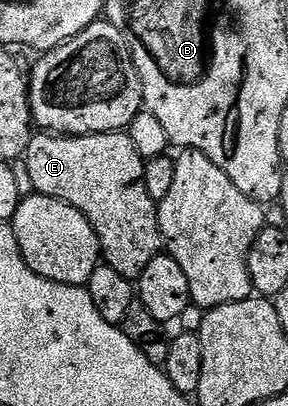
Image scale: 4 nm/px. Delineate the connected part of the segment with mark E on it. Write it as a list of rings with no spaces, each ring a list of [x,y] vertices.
[[[38,131],[31,136],[28,147],[24,154],[24,160],[28,167],[28,175],[25,180],[28,182],[29,188],[33,192],[51,197],[52,199],[60,199],[64,203],[68,203],[72,207],[76,207],[76,211],[80,211],[80,215],[84,215],[88,219],[88,223],[92,223],[92,231],[96,231],[98,242],[102,248],[101,260],[112,267],[112,271],[120,271],[120,275],[136,279],[144,271],[144,267],[148,267],[148,263],[152,263],[152,259],[156,259],[159,253],[163,252],[164,242],[162,240],[162,232],[158,226],[158,207],[152,199],[152,195],[148,195],[148,191],[144,187],[144,171],[146,170],[146,161],[136,151],[136,147],[132,143],[132,139],[125,132],[120,133],[89,133],[87,137],[67,137],[56,133],[47,133]]]

